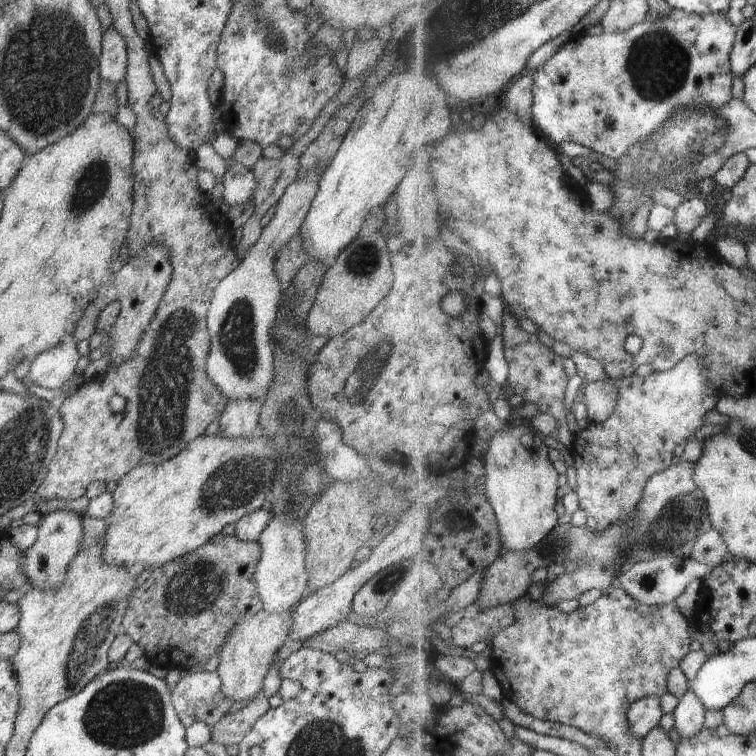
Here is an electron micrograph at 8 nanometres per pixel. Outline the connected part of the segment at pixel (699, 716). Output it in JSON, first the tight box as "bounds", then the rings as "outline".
{"bounds":[674,690,708,740],"outline":[[[690,690],[681,699],[678,708],[674,712],[674,726],[682,739],[690,740],[690,738],[694,738],[704,730],[706,712],[708,712],[708,708],[704,706],[704,702],[698,698],[698,694],[694,690]]]}

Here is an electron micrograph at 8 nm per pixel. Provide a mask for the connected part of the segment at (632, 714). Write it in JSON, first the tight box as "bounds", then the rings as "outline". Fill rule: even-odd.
{"bounds":[628,696,664,739],"outline":[[[648,696],[636,701],[628,712],[628,718],[632,722],[629,735],[633,738],[646,739],[654,728],[660,727],[664,714],[662,699],[658,696]]]}

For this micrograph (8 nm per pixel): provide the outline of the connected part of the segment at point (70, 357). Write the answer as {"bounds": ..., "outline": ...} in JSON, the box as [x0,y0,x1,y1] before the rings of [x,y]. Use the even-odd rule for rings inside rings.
{"bounds":[28,339,81,391],"outline":[[[71,339],[59,346],[35,356],[29,364],[28,380],[40,388],[52,391],[60,389],[72,378],[81,356]]]}

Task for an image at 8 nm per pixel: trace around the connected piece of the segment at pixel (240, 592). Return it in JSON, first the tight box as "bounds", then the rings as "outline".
{"bounds":[121,533,263,674],"outline":[[[222,533],[208,540],[204,547],[198,548],[195,552],[182,556],[180,559],[175,559],[172,563],[166,564],[163,568],[144,569],[136,575],[135,588],[131,593],[127,610],[121,623],[123,632],[131,637],[133,643],[137,644],[144,650],[144,657],[148,659],[154,667],[162,667],[167,671],[178,669],[185,671],[187,674],[193,671],[203,669],[208,661],[217,655],[218,648],[224,643],[224,638],[228,632],[232,631],[245,617],[255,616],[260,610],[263,610],[263,603],[259,598],[257,587],[254,581],[256,566],[261,558],[261,549],[258,542],[243,542]]]}

